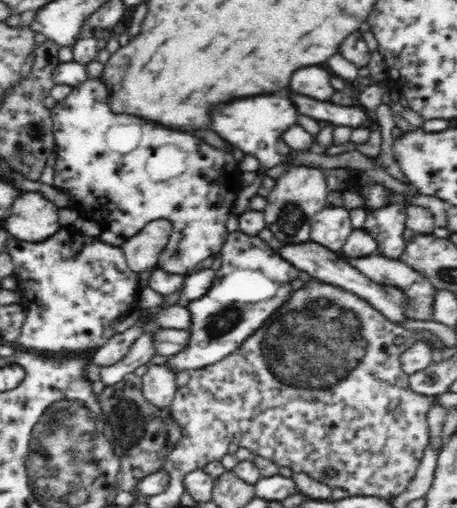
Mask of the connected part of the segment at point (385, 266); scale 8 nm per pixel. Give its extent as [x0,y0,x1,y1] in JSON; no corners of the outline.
[340,251,436,322]

